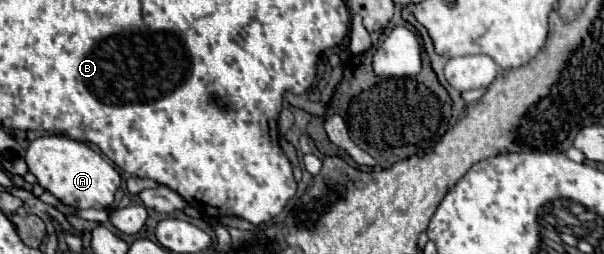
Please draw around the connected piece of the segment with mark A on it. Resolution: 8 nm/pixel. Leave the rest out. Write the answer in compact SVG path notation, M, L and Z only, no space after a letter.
M42 135L30 141L26 149L26 163L46 191L56 195L62 203L74 205L78 209L108 209L114 203L114 195L120 187L118 171L100 153L86 143L66 137Z

